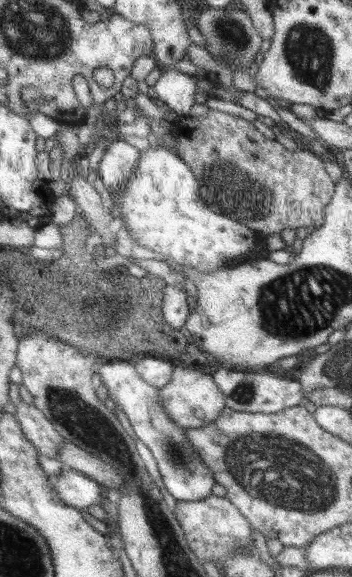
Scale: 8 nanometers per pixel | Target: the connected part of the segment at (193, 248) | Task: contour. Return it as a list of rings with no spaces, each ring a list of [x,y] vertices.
[[[159,146],[141,153],[140,160],[122,191],[112,194],[119,204],[129,236],[138,244],[176,260],[186,271],[219,271],[234,260],[245,263],[264,252],[266,236],[237,220],[210,210],[200,198],[201,184],[178,153]]]

